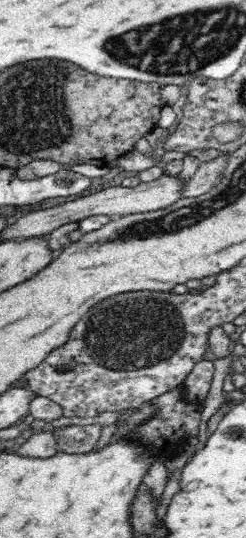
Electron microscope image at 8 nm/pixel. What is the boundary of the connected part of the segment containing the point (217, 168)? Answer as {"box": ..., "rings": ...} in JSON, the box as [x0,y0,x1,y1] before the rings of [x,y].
{"box":[182,152,230,198],"rings":[[[225,152],[225,154],[208,162],[200,162],[194,176],[184,183],[182,198],[199,196],[211,190],[226,169],[228,155],[230,155],[230,152]]]}

